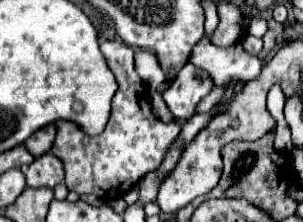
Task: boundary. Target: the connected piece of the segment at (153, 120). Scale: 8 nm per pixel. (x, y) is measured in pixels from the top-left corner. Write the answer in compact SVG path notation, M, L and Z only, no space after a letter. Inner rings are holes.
M111 39L111 41L103 41L101 43L101 51L107 57L107 63L119 83L117 95L113 97L113 111L111 111L111 119L105 127L105 131L97 137L89 137L85 135L75 123L71 121L57 121L57 139L53 143L51 153L57 155L57 159L63 161L65 165L65 185L69 191L75 191L79 195L97 195L97 197L117 197L123 195L125 191L129 191L135 183L139 183L149 171L157 169L161 159L167 153L167 147L175 141L175 137L181 131L179 123L163 123L161 119L157 119L151 111L149 105L149 97L147 97L147 87L145 83L141 83L135 67L133 67L133 49L129 45L125 45L121 39Z

